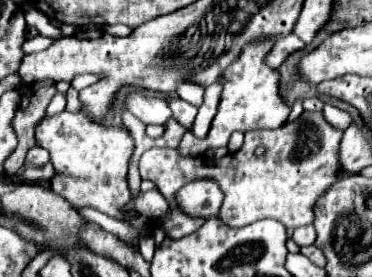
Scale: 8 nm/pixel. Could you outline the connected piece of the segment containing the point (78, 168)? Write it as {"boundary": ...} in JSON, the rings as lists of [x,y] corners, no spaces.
{"boundary":[[[69,113],[43,119],[37,127],[37,143],[51,153],[51,165],[55,175],[51,177],[51,189],[67,199],[73,207],[93,207],[109,217],[129,223],[139,231],[147,231],[151,221],[137,211],[121,211],[133,201],[127,183],[129,161],[133,157],[135,141],[127,127],[107,125],[91,121],[85,113]]]}

